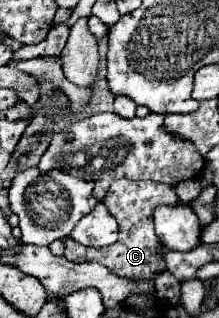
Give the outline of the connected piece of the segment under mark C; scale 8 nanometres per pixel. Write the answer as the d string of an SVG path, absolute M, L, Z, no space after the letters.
M119 179L113 181L103 205L107 207L107 211L117 219L119 223L119 239L111 245L111 247L103 247L103 249L87 249L87 251L79 251L77 243L73 239L65 239L65 251L69 255L69 259L73 261L73 257L85 257L85 261L99 261L103 263L109 271L113 271L119 277L131 277L131 279L153 279L159 271L165 269L165 261L163 257L157 253L159 251L159 239L153 231L153 211L159 203L165 205L175 205L177 203L177 195L173 187L165 187L163 183L153 183L153 181L129 181L129 179Z

